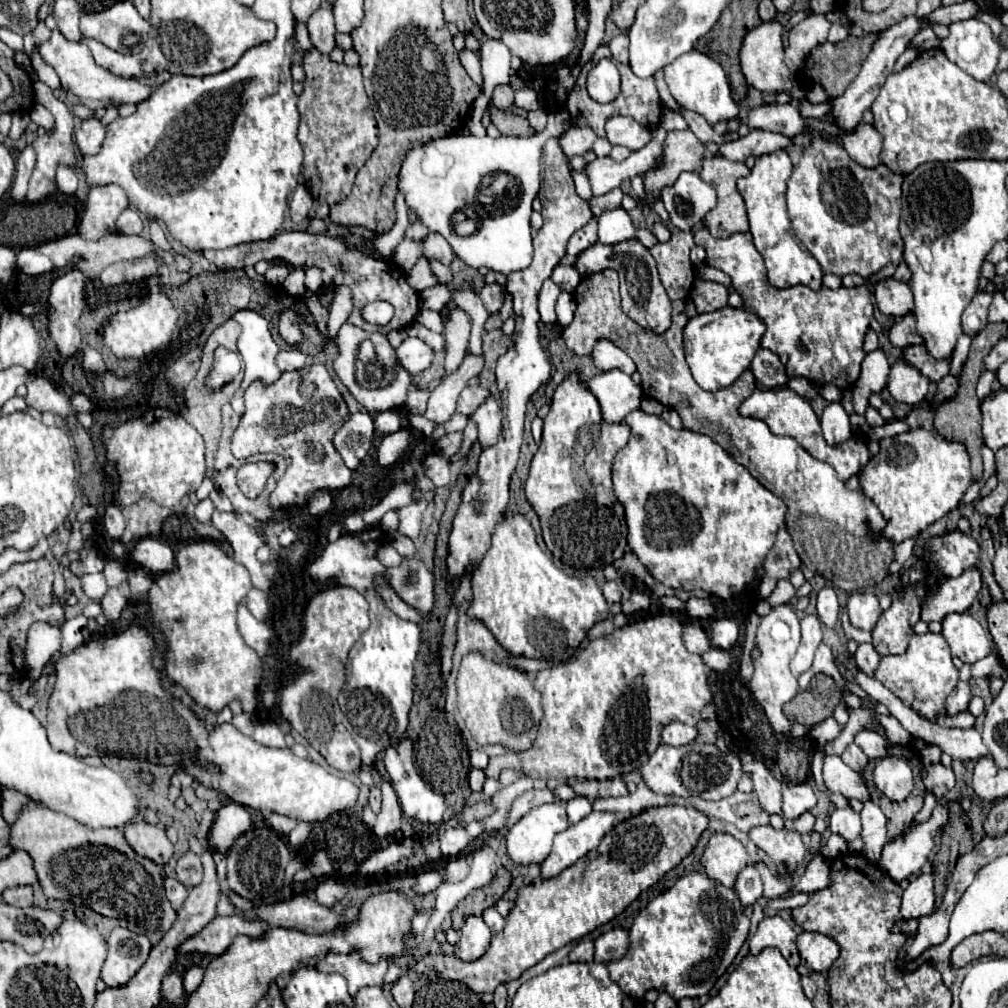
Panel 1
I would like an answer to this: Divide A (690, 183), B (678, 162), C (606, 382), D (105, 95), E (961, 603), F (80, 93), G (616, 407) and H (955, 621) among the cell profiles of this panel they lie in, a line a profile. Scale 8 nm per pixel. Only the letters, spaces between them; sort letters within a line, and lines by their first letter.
A
B
C G
D F
E
H

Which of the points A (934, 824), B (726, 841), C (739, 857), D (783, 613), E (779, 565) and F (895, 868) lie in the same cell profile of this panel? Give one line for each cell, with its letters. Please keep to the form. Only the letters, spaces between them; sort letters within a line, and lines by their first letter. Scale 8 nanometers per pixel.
A F
B C
D
E

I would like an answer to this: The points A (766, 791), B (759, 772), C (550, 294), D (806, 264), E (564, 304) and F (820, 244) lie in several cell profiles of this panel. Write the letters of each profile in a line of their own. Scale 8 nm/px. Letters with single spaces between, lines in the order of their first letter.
A B
C
D
E
F

